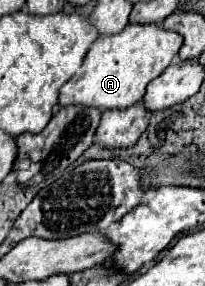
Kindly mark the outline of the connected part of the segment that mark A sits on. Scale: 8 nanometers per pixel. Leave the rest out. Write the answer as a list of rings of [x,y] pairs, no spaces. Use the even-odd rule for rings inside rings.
[[[128,24],[122,32],[112,36],[100,36],[92,48],[88,50],[80,70],[60,88],[60,106],[64,104],[84,104],[84,106],[96,106],[102,110],[110,108],[128,108],[144,98],[146,86],[150,80],[160,76],[178,56],[178,50],[182,46],[182,36],[170,30],[164,30],[160,24]]]

